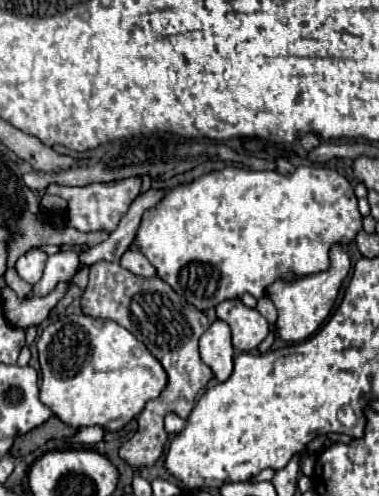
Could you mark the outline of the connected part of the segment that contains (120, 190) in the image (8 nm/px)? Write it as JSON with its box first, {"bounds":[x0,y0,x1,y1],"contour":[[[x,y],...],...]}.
{"bounds":[47,178,141,232],"contour":[[[127,178],[119,182],[109,182],[109,184],[89,184],[83,188],[67,188],[59,184],[51,184],[47,192],[57,194],[69,202],[67,208],[67,224],[77,228],[79,232],[95,232],[95,230],[105,230],[113,232],[121,220],[121,216],[127,212],[131,202],[139,196],[141,188],[141,178]]]}

